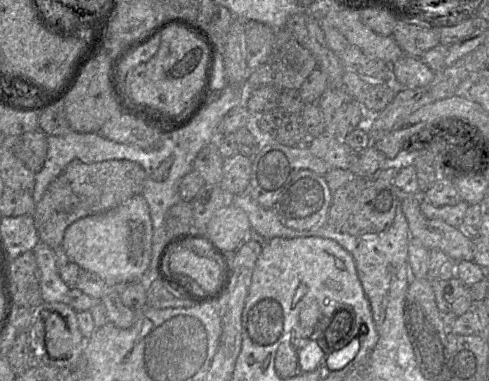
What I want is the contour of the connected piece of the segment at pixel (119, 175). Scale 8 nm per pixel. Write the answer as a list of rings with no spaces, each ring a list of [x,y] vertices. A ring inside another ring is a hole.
[[[113,159],[95,163],[72,160],[48,185],[32,213],[41,243],[60,249],[68,226],[76,220],[106,212],[131,197],[142,194],[145,170],[137,162]]]

